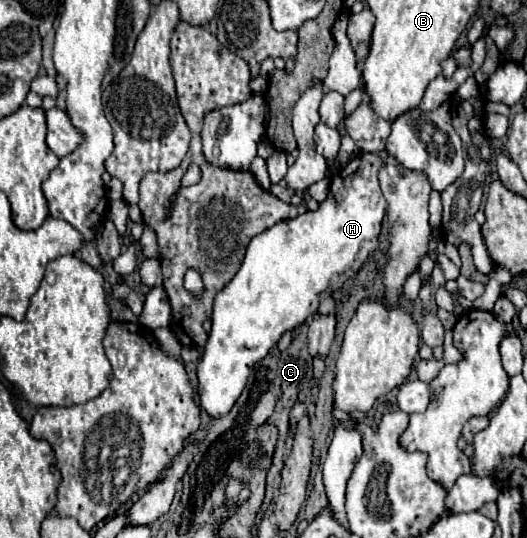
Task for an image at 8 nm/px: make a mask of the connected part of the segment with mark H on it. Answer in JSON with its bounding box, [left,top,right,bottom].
[196,153,386,419]

